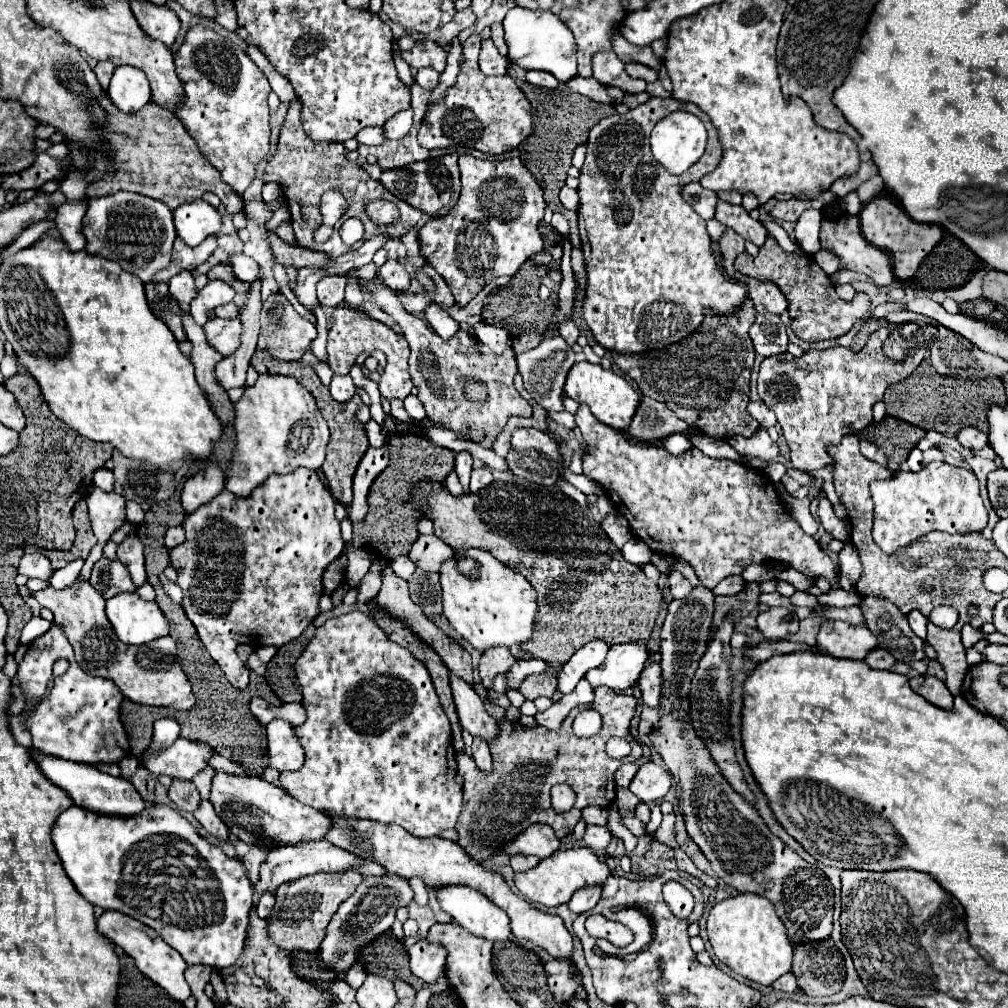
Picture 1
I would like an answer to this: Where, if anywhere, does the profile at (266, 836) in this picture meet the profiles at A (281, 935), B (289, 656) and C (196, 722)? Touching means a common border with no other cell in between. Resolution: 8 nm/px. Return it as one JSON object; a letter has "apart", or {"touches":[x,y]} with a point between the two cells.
{"A":"apart","B":"apart","C":{"touches":[254,775]}}

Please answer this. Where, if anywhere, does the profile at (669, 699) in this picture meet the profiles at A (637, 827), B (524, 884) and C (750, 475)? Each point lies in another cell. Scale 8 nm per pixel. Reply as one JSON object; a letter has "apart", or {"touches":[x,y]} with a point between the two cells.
{"A":"apart","B":"apart","C":{"touches":[705,586]}}

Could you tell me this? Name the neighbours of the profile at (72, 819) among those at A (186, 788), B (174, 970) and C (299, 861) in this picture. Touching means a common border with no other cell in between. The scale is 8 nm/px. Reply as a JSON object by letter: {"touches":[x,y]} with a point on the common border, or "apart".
{"A":{"touches":[180,811]},"B":{"touches":[153,929]},"C":{"touches":[252,895]}}

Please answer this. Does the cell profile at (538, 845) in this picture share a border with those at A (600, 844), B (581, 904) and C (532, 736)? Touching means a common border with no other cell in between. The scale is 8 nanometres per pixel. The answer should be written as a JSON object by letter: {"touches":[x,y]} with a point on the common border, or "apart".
{"A":"apart","B":"apart","C":{"touches":[527,827]}}

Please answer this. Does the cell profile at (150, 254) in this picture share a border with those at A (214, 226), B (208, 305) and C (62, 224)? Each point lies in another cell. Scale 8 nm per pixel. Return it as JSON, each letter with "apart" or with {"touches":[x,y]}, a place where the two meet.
{"A":{"touches":[173,224]},"B":"apart","C":{"touches":[81,225]}}

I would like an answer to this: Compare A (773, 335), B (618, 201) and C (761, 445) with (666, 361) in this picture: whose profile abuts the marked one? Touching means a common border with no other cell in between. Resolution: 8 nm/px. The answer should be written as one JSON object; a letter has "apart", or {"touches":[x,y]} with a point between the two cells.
{"A":{"touches":[749,334]},"B":{"touches":[685,336]},"C":{"touches":[742,435]}}

